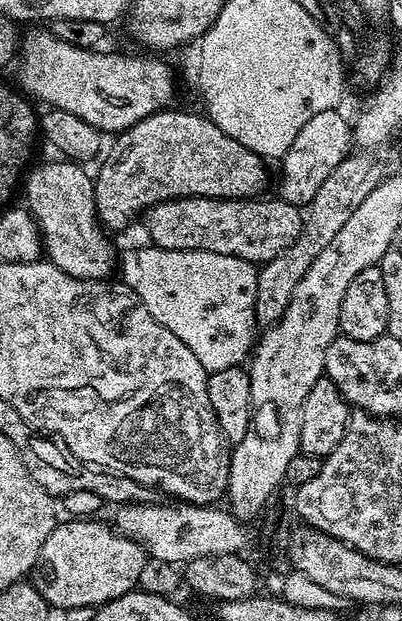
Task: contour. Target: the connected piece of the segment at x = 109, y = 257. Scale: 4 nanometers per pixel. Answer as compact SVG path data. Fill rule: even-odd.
M75 160L47 162L32 169L25 178L27 202L25 208L31 213L43 239L46 261L52 262L61 272L81 280L107 280L111 269L117 266L117 250L111 247L103 226L95 213L92 175L82 170ZM32 173L32 174L31 174ZM31 174L31 175L30 175Z

